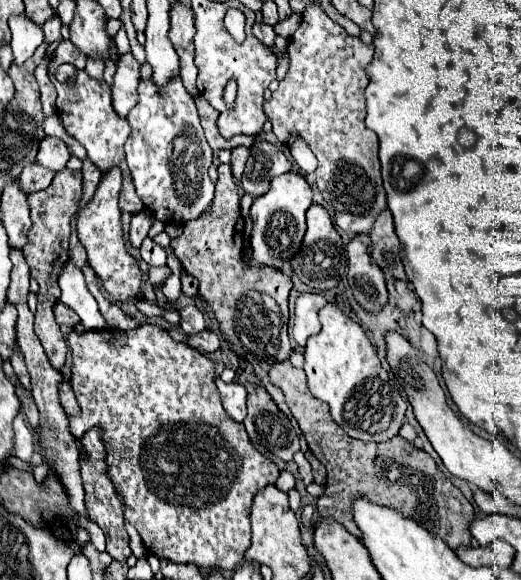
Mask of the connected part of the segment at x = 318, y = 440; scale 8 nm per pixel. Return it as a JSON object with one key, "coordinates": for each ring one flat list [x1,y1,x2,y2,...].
{"coordinates":[[289,360,271,366,269,380,283,390,285,402,301,426,309,450,327,468,325,494,317,500,317,512,323,518,335,518,353,536,359,538,359,526,355,526,355,520,351,516,351,504,355,504,353,498,367,498,369,502,399,510,399,514,415,520,427,532,447,542,451,550,463,544,477,546,471,534,471,522,475,520,473,504,461,494,459,488,451,484,451,480,437,468,435,460,425,450,399,436,379,444,359,442,347,436,331,418,329,406,315,400,313,394,307,390,305,372,291,366]]}

